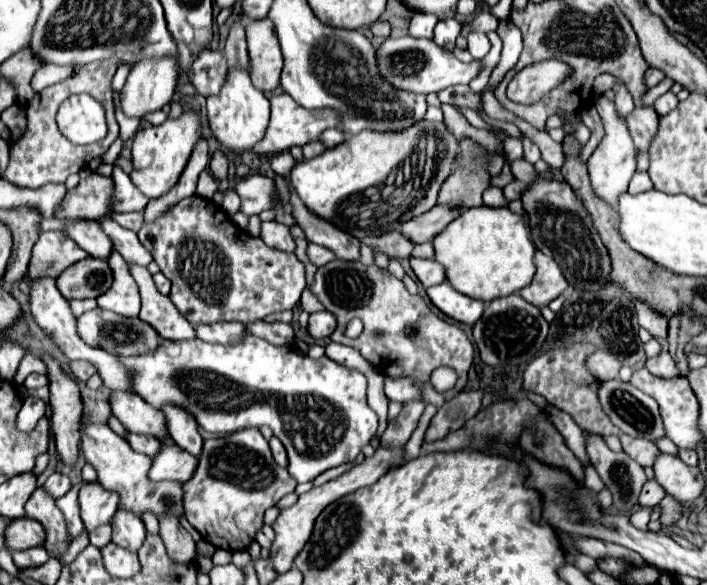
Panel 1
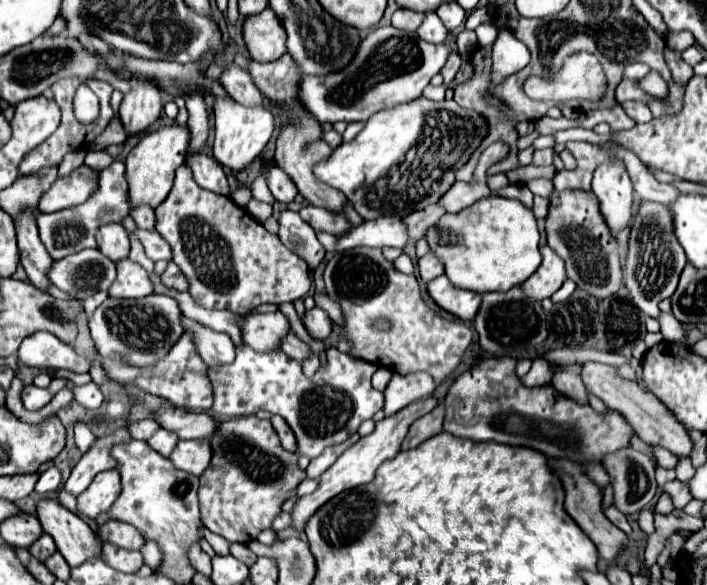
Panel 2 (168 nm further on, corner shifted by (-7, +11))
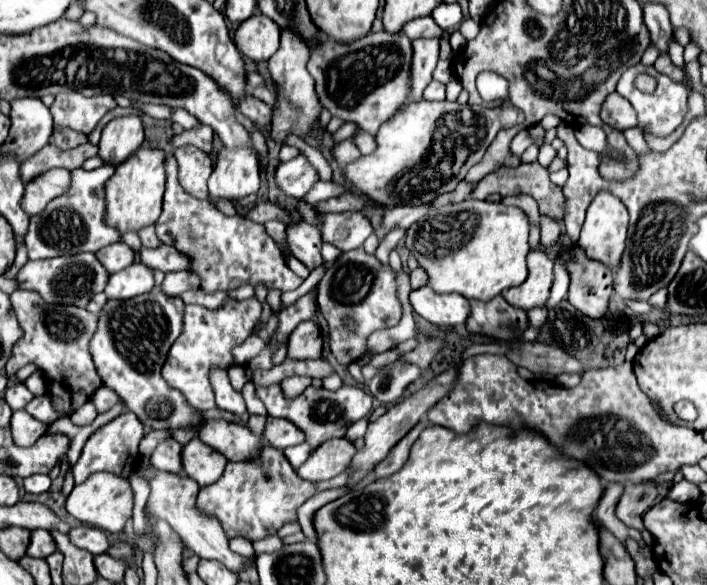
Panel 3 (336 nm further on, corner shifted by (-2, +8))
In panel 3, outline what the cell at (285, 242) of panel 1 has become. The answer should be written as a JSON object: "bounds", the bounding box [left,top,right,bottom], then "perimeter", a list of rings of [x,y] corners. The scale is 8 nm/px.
{"bounds":[288,220,322,270],"perimeter":[[[300,220],[292,228],[288,228],[288,246],[290,246],[292,254],[308,270],[314,270],[322,264],[322,254],[320,254],[322,236],[320,236],[320,230],[316,226]]]}

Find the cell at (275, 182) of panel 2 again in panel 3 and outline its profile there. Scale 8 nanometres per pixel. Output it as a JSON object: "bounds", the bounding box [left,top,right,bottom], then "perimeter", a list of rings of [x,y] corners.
{"bounds":[276,156,318,198],"perimeter":[[[296,156],[294,160],[280,162],[276,170],[276,184],[292,198],[302,198],[318,182],[316,168],[306,160],[306,156]]]}

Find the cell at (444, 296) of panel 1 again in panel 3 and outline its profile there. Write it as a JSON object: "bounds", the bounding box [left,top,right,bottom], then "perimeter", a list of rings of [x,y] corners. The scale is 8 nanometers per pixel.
{"bounds":[410,286,470,326],"perimeter":[[[430,286],[410,292],[412,308],[436,326],[462,326],[468,318],[470,304],[460,294],[436,294]]]}

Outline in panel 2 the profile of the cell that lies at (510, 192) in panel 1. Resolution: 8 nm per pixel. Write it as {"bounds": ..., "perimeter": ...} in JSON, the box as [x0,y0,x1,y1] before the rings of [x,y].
{"bounds":[527,179,553,197],"perimeter":[[[533,179],[527,183],[527,187],[531,189],[531,193],[541,195],[541,197],[547,197],[553,191],[553,183],[549,179]]]}

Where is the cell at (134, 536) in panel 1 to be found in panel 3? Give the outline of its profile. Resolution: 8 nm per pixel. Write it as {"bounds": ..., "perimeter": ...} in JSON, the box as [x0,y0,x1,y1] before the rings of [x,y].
{"bounds":[70,526,108,554],"perimeter":[[[78,526],[70,530],[70,542],[78,548],[84,548],[88,552],[96,554],[104,554],[108,550],[108,538],[100,528],[92,528],[92,526]]]}

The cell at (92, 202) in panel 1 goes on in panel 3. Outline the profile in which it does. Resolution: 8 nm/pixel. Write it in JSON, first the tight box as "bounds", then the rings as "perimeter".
{"bounds":[20,168,70,216],"perimeter":[[[52,168],[50,172],[42,172],[40,176],[36,176],[26,184],[20,206],[30,216],[40,214],[52,198],[68,190],[68,184],[70,184],[70,172],[66,168]]]}

